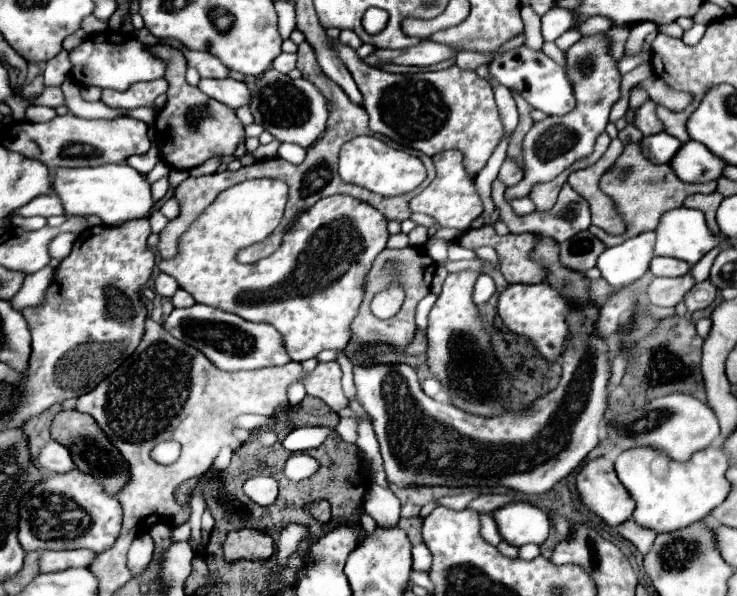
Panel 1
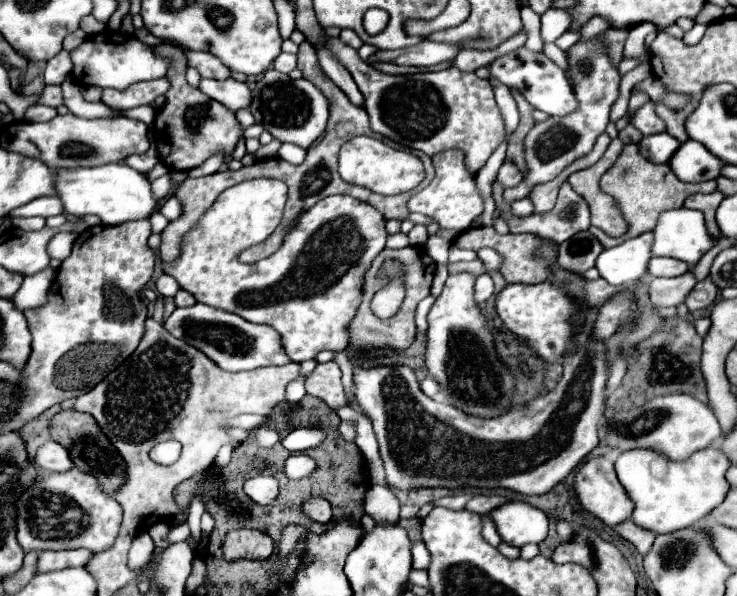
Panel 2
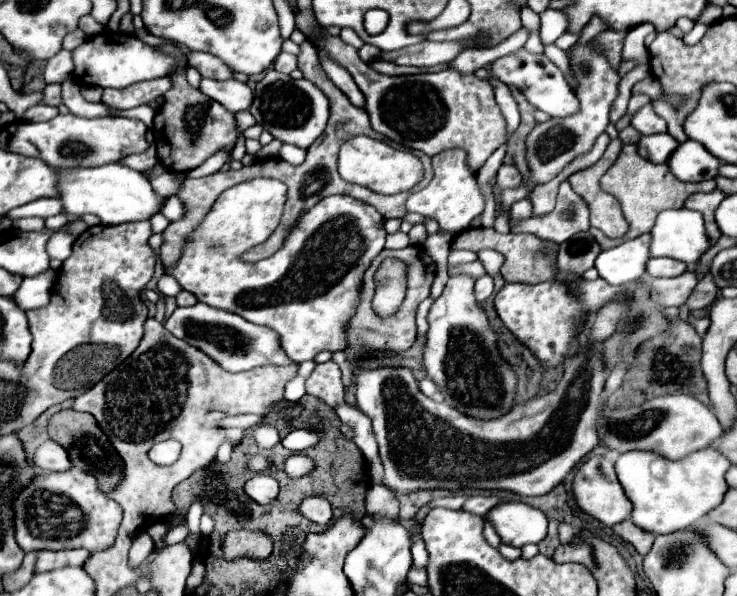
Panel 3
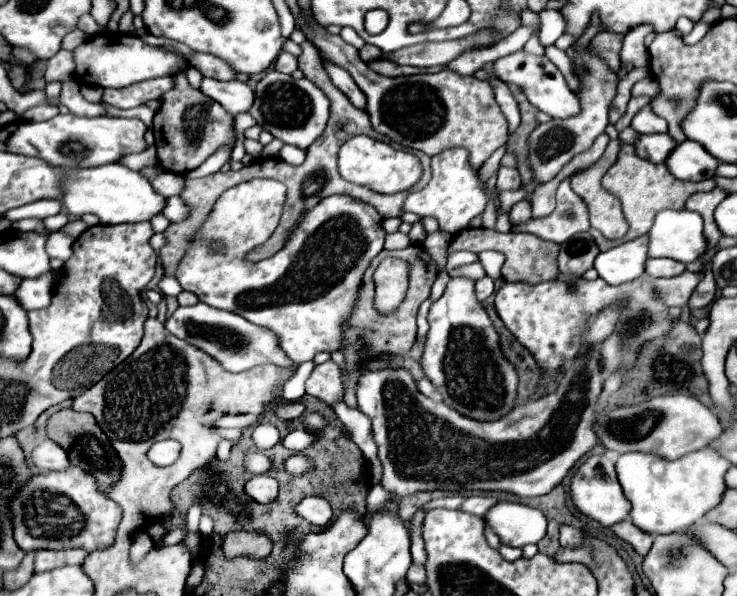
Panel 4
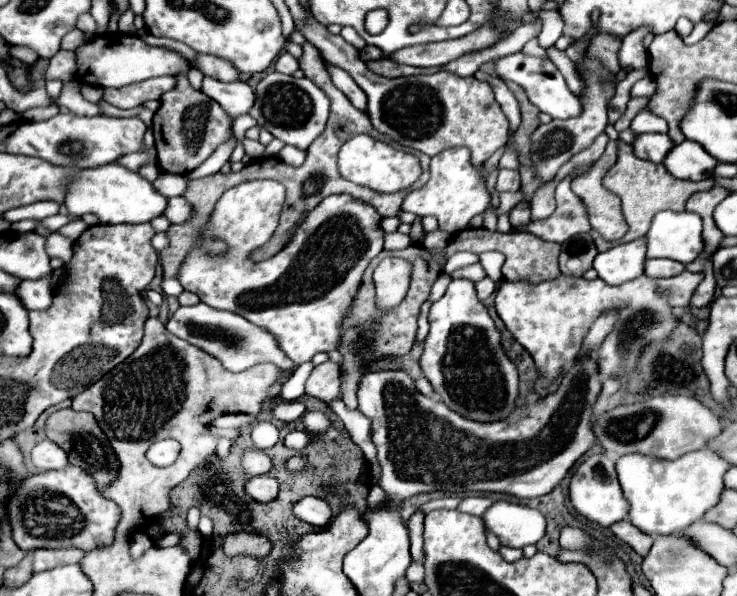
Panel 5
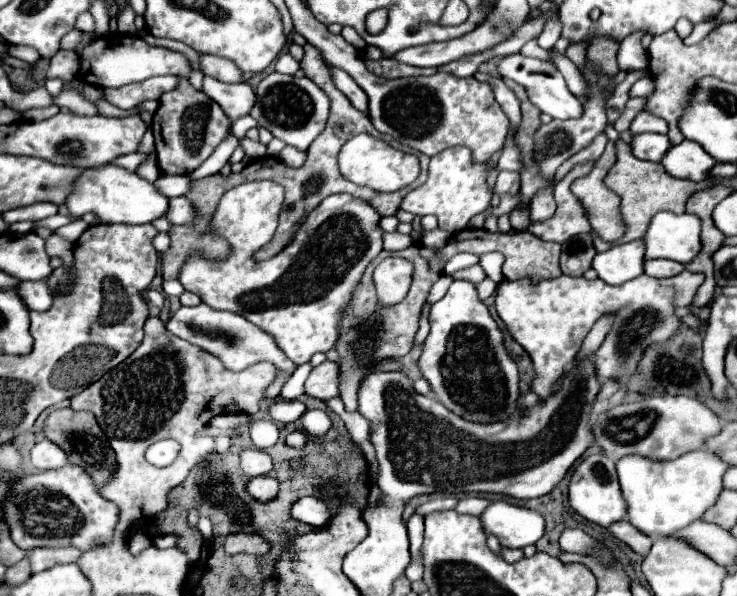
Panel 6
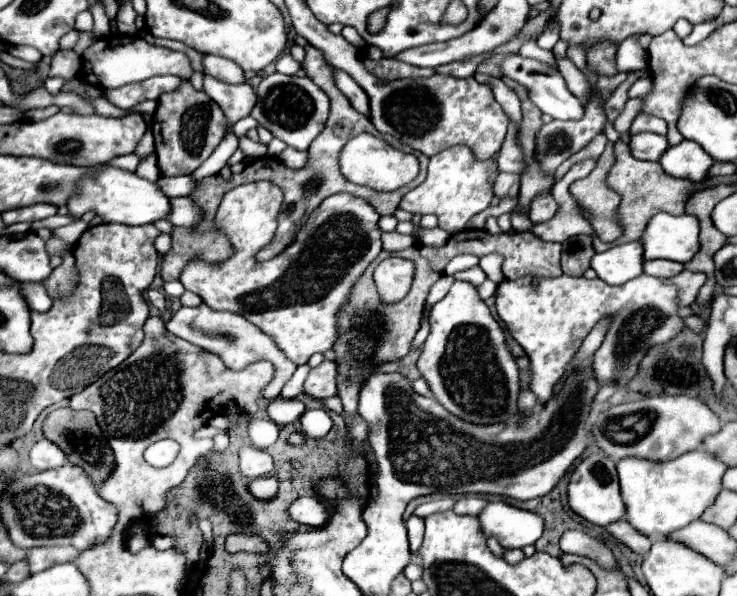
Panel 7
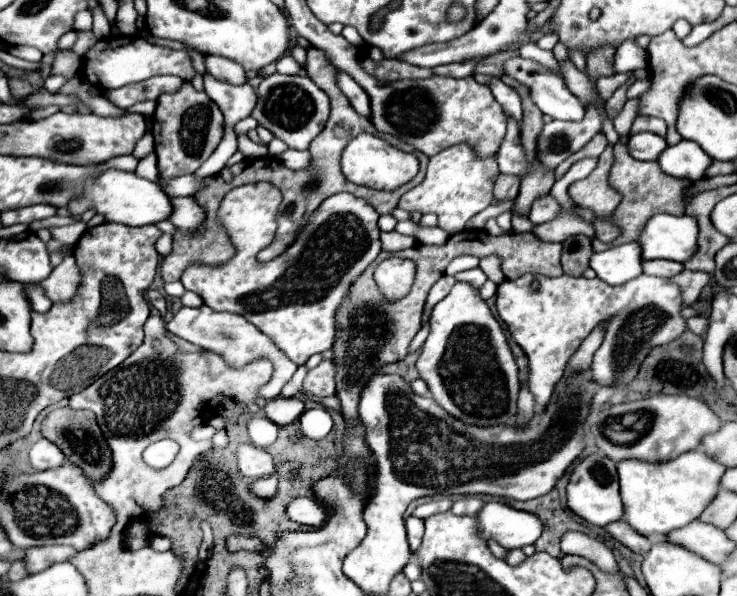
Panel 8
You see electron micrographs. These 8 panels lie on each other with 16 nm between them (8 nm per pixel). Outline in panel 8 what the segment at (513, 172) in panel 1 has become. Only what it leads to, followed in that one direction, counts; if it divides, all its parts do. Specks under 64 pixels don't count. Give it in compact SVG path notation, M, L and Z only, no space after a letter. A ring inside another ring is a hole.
M500 174L496 184L494 184L494 198L498 202L502 200L510 200L518 196L518 188L520 188L520 178L514 174Z

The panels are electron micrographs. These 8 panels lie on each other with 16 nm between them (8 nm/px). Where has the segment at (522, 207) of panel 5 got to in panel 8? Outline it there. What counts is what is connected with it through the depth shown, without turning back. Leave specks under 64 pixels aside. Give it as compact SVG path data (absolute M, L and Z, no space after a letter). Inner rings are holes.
M512 214L512 230L514 232L530 232L532 228L534 228L534 224L528 220L528 216Z

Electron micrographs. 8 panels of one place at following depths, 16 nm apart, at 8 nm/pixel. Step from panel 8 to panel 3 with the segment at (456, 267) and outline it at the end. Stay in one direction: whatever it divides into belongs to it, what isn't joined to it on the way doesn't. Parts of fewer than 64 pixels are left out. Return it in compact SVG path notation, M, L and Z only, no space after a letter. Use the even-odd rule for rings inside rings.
M451 250L448 256L448 269L456 264L477 260L476 253L468 250Z

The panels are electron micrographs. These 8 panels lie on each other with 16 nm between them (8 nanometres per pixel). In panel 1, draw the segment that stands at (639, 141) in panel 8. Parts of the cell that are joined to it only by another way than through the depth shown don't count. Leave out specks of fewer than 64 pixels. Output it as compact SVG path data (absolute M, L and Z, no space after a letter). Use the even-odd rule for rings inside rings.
M666 132L642 138L644 156L648 156L648 160L652 160L656 164L668 164L674 158L674 154L680 150L680 146L682 146L682 142Z

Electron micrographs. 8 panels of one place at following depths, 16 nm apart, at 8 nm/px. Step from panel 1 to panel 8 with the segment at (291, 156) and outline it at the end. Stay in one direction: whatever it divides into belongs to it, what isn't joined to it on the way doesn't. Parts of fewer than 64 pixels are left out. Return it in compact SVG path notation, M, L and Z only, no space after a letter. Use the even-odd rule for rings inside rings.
M288 148L280 154L280 160L286 168L292 168L292 170L304 170L308 168L310 164L310 152L308 150L294 150L294 148Z

